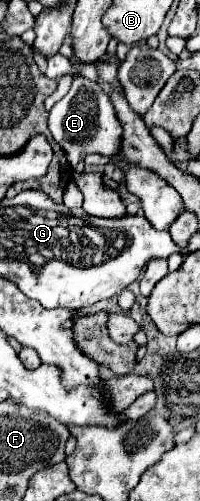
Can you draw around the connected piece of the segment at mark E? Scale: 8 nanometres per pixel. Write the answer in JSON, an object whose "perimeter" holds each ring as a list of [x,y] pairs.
{"perimeter":[[[83,75],[75,77],[69,93],[49,111],[49,131],[53,139],[61,145],[61,149],[67,153],[67,161],[73,167],[79,163],[81,157],[89,153],[115,155],[119,149],[121,125],[115,117],[111,99],[99,89],[95,81],[89,81]]]}

